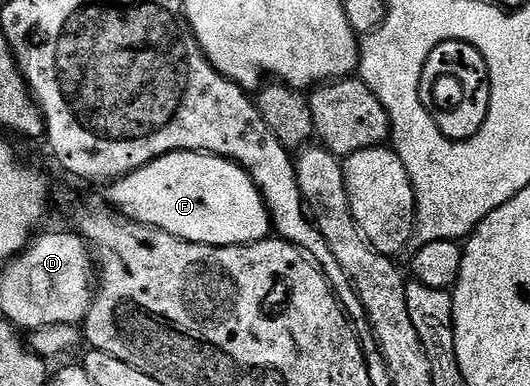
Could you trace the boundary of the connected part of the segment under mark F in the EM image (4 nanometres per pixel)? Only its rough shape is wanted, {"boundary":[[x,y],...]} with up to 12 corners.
{"boundary":[[170,152],[109,185],[125,219],[190,244],[255,244],[266,204],[239,164]]}

